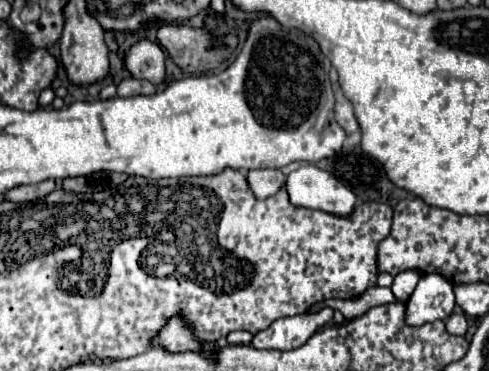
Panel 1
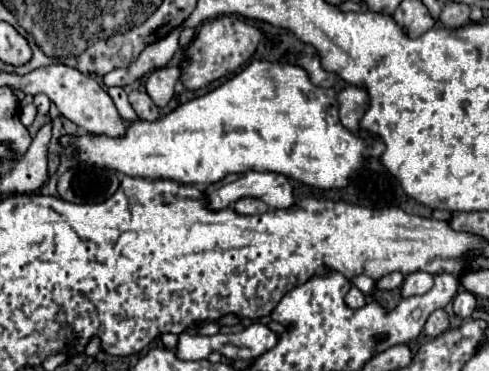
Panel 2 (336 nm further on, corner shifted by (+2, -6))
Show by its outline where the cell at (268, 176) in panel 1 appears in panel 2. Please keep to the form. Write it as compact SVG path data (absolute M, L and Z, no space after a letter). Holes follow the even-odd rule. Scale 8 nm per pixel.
M241 198L233 204L233 208L239 214L263 214L263 212L267 212L267 204L261 202L259 198Z

